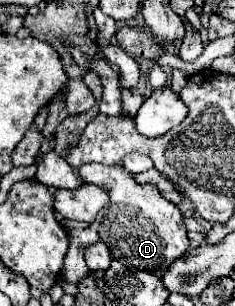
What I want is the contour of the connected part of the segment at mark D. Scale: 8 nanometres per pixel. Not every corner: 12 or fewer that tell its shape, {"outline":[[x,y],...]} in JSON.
{"outline":[[121,166],[79,172],[109,194],[101,242],[131,270],[189,250],[183,214]]}

